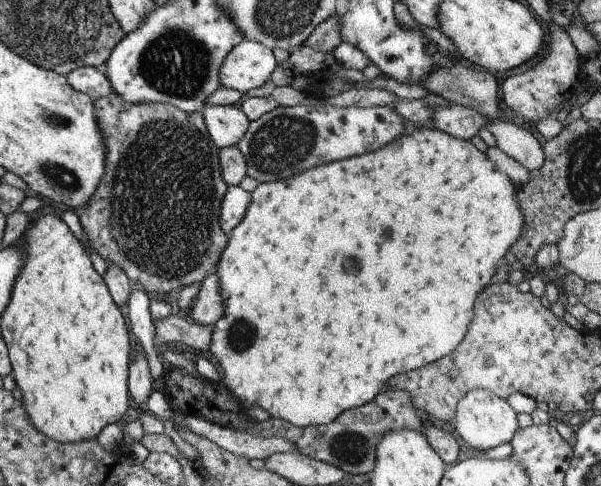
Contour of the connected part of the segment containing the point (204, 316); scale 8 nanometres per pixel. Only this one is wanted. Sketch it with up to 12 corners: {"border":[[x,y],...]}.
{"border":[[218,276],[203,278],[189,307],[196,324],[213,326],[224,314]]}

